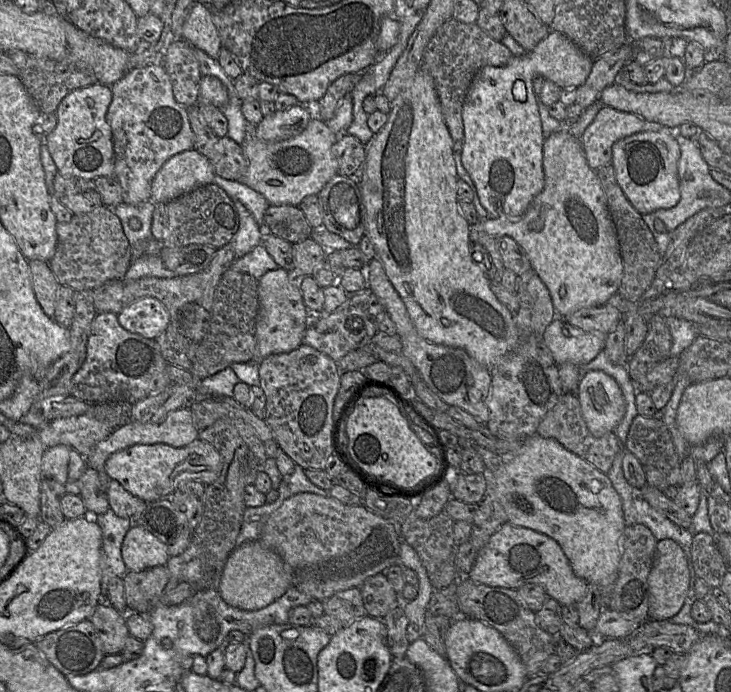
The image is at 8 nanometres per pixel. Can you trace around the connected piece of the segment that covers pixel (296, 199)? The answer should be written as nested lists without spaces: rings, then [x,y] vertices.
[[[313,118],[302,133],[278,142],[266,142],[256,135],[256,125],[247,123],[241,144],[248,168],[239,182],[262,194],[270,205],[298,206],[304,198],[317,195],[326,183],[338,173],[338,164],[332,153],[339,135],[320,118]]]

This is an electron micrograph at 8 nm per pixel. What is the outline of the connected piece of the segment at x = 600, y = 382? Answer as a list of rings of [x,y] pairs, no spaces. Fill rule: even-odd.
[[[603,371],[582,374],[576,396],[587,428],[595,437],[614,431],[624,416],[622,391],[615,379]]]

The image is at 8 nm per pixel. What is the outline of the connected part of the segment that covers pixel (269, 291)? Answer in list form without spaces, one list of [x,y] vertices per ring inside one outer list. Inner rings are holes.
[[[282,268],[266,272],[258,280],[258,299],[254,361],[260,361],[269,355],[287,353],[298,348],[303,343],[311,314],[304,304],[301,290],[293,273]]]

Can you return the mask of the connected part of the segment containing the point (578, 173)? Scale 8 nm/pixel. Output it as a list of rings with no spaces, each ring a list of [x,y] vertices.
[[[568,129],[552,133],[544,140],[543,169],[544,187],[519,220],[480,220],[490,236],[509,236],[523,248],[547,287],[557,316],[566,317],[582,308],[603,306],[618,293],[623,262],[605,192],[596,171],[587,164],[580,140]]]

